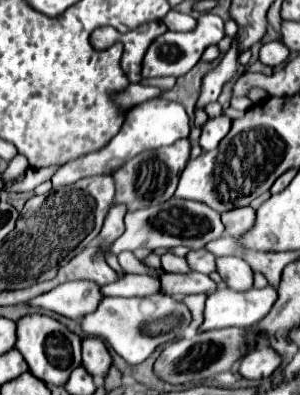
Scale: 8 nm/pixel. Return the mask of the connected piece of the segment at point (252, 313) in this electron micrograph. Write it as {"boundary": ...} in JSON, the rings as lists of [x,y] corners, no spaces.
{"boundary":[[[267,285],[263,289],[233,291],[219,289],[207,295],[207,305],[203,313],[203,323],[199,331],[225,329],[225,327],[255,327],[273,307],[277,299],[277,289]]]}

